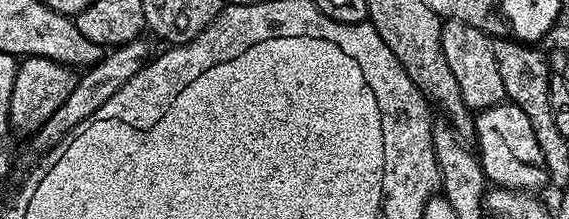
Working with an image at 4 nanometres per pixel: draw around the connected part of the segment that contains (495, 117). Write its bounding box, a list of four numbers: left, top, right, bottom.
[474,101,548,193]

